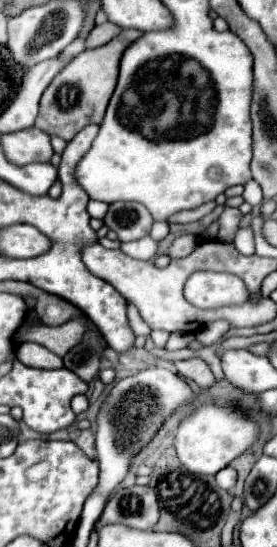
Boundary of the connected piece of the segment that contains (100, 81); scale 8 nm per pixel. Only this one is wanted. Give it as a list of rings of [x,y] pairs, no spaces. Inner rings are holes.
[[[121,30],[119,38],[113,38],[111,42],[93,48],[93,50],[83,50],[77,54],[47,86],[47,90],[41,96],[41,108],[39,116],[35,120],[35,126],[39,130],[47,132],[49,136],[59,136],[63,140],[71,140],[81,128],[87,124],[101,124],[105,116],[107,102],[113,94],[113,88],[117,84],[117,74],[119,74],[119,58],[123,50],[141,36],[139,30]],[[107,82],[109,82],[109,94],[107,94]]]

